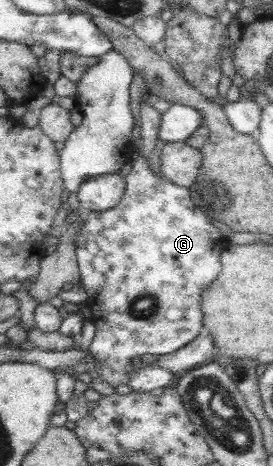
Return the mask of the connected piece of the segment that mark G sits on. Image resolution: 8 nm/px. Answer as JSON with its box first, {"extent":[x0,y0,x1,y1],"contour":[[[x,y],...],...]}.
{"extent":[76,149,227,389],"contour":[[[135,149],[134,156],[132,157],[132,169],[126,176],[126,195],[117,207],[103,212],[87,211],[84,210],[85,221],[83,228],[80,229],[79,236],[76,240],[76,258],[81,272],[82,286],[88,294],[85,300],[86,306],[92,312],[92,320],[96,327],[95,336],[89,346],[89,351],[99,362],[99,377],[109,384],[113,389],[121,384],[129,385],[131,376],[135,372],[135,366],[138,364],[140,356],[145,354],[165,355],[171,354],[191,342],[191,339],[196,338],[201,332],[202,318],[201,310],[199,310],[199,302],[201,302],[201,292],[209,286],[209,282],[213,282],[221,270],[219,264],[219,252],[227,248],[227,240],[221,236],[221,232],[211,222],[211,217],[206,212],[193,212],[197,210],[195,204],[191,201],[191,192],[188,188],[175,185],[173,182],[168,181],[163,175],[159,176],[157,172],[153,172],[149,160],[144,158],[141,149]]]}

